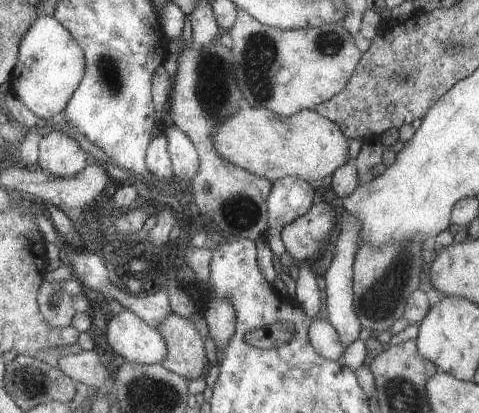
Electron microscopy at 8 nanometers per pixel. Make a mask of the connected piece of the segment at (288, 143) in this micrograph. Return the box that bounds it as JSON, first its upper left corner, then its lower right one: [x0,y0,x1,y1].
[211,104,350,182]

